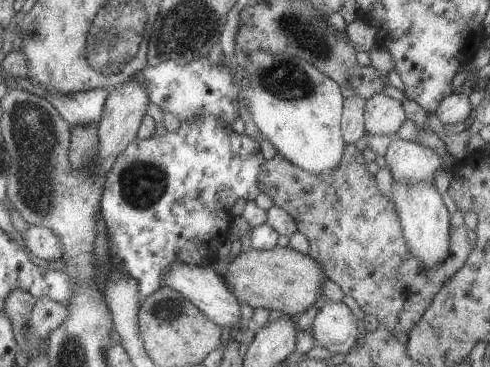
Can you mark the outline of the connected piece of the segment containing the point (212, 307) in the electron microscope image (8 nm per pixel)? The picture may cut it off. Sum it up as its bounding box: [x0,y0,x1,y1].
[161,264,240,329]

